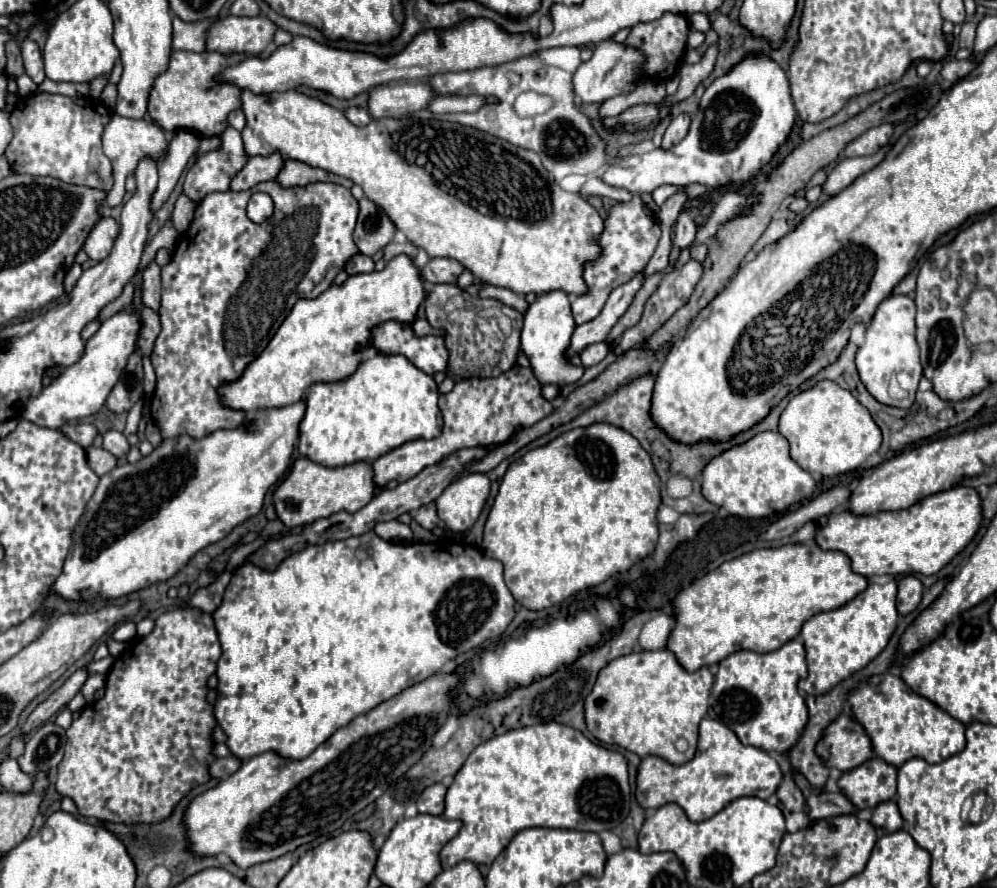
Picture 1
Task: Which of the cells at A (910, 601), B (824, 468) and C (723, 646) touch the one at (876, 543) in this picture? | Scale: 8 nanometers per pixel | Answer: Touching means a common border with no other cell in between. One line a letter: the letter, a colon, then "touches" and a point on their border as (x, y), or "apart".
A: touches (905, 573)
B: apart
C: touches (843, 554)

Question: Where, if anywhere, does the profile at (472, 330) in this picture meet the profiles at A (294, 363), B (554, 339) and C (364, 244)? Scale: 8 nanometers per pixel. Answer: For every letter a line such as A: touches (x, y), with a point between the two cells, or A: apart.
A: touches (426, 293)
B: touches (520, 333)
C: apart

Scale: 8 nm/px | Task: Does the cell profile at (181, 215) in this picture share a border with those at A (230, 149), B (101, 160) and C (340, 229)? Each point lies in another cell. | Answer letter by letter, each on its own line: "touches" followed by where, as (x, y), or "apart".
A: touches (188, 198)
B: apart
C: touches (191, 221)

